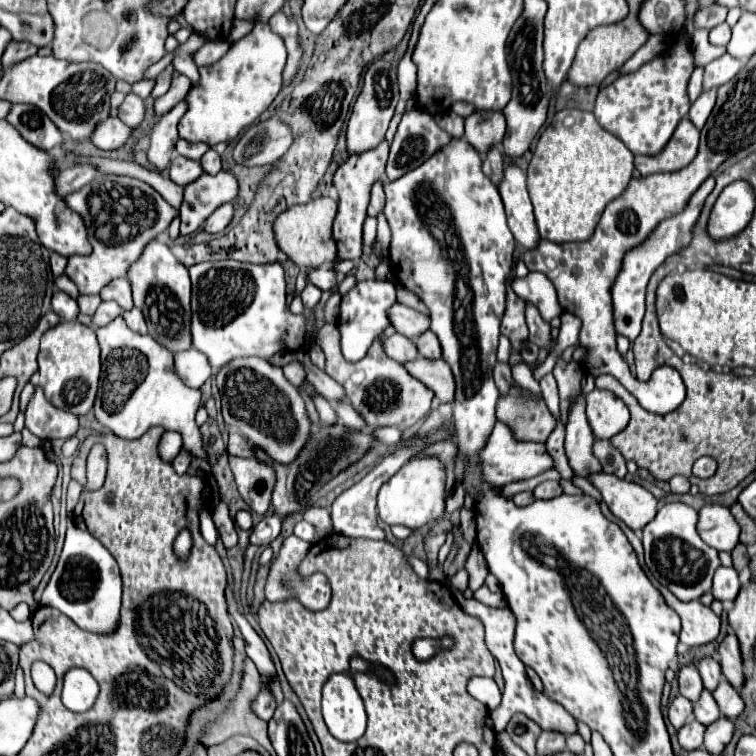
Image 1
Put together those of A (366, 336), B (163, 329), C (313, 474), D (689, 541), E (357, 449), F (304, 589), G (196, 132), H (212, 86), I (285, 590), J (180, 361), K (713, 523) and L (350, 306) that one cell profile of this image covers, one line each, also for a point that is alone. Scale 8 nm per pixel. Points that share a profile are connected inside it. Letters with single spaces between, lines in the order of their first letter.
A L
B
C E
D
F I
G H
J
K

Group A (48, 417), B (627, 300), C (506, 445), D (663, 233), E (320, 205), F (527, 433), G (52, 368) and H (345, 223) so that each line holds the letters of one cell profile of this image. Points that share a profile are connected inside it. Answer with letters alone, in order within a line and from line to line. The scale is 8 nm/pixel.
A
B D
C
E
F
G
H

